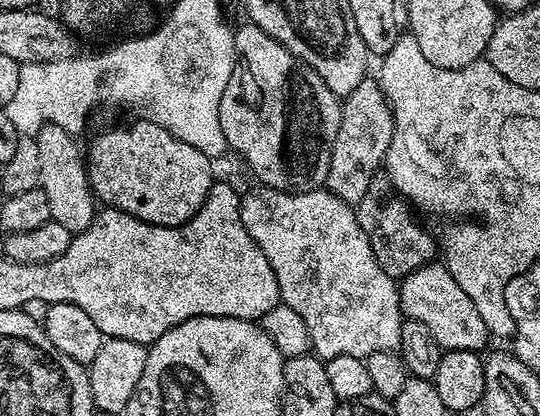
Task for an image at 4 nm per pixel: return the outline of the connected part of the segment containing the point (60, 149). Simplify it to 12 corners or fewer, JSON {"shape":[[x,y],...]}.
{"shape":[[45,125],[39,186],[51,221],[88,230],[97,199],[75,134]]}

